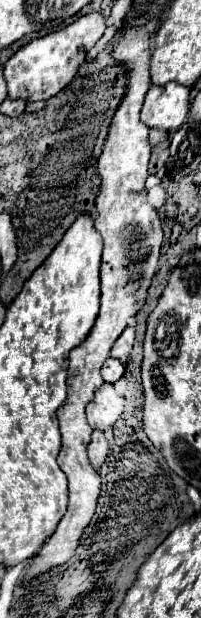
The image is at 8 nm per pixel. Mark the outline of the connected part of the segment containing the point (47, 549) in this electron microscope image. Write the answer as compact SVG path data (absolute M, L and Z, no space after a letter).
M148 22L142 28L130 28L124 30L120 36L120 42L114 44L114 60L124 64L128 68L128 92L122 100L120 108L114 114L114 122L110 126L108 140L104 144L104 152L98 160L98 172L102 176L100 194L96 198L96 220L94 228L100 232L104 240L104 252L102 252L102 268L100 268L100 280L102 280L102 306L100 314L96 318L96 324L88 338L70 352L70 366L68 366L68 396L64 404L58 408L58 420L60 420L60 432L62 432L62 450L58 456L58 464L62 472L68 476L68 510L64 518L60 520L54 536L42 546L40 554L32 560L28 572L24 574L24 584L30 584L34 578L50 572L52 568L58 568L66 564L74 550L80 546L80 538L84 534L84 528L92 522L92 516L98 506L100 496L100 474L90 466L86 446L90 444L92 428L86 422L86 404L92 400L94 390L102 386L100 368L104 360L110 354L112 344L118 340L118 336L128 326L128 320L138 314L138 310L144 306L148 288L152 284L154 274L158 272L158 258L160 258L160 246L162 246L162 224L158 218L158 212L152 204L148 204L144 182L148 178L148 160L150 160L150 144L148 144L148 126L140 122L140 108L144 102L144 94L150 88L150 36L156 32L158 22Z

